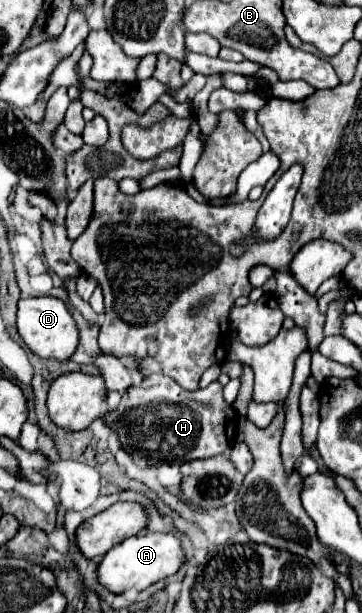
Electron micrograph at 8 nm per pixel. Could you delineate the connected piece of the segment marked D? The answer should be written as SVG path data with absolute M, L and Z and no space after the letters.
M42 295L42 297L20 299L16 323L18 323L18 333L22 335L26 347L38 357L54 357L58 361L68 361L78 347L76 321L74 321L70 309L66 307L66 303L58 297Z

